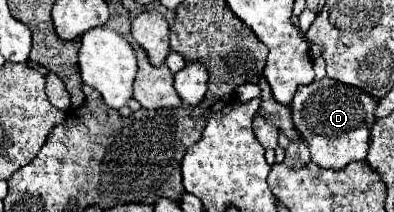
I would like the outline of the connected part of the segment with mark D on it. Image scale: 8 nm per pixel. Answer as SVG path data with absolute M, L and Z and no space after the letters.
M322 78L322 80L314 80L314 84L298 88L294 102L292 102L292 120L294 120L294 128L308 144L312 160L322 168L340 170L354 160L366 160L368 146L370 146L370 130L376 120L374 118L376 106L378 106L378 102L374 98L370 98L366 92L362 92L360 88L346 86L332 78Z

